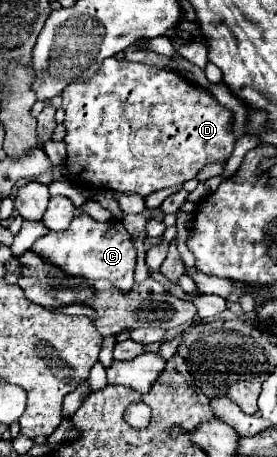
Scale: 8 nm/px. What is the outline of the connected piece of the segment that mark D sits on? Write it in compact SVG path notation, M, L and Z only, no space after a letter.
M110 57L86 83L70 83L62 91L66 111L66 179L80 185L112 189L124 195L150 195L164 187L194 179L196 173L214 161L226 161L234 149L232 113L204 89L190 85L182 75L146 63L130 63Z

